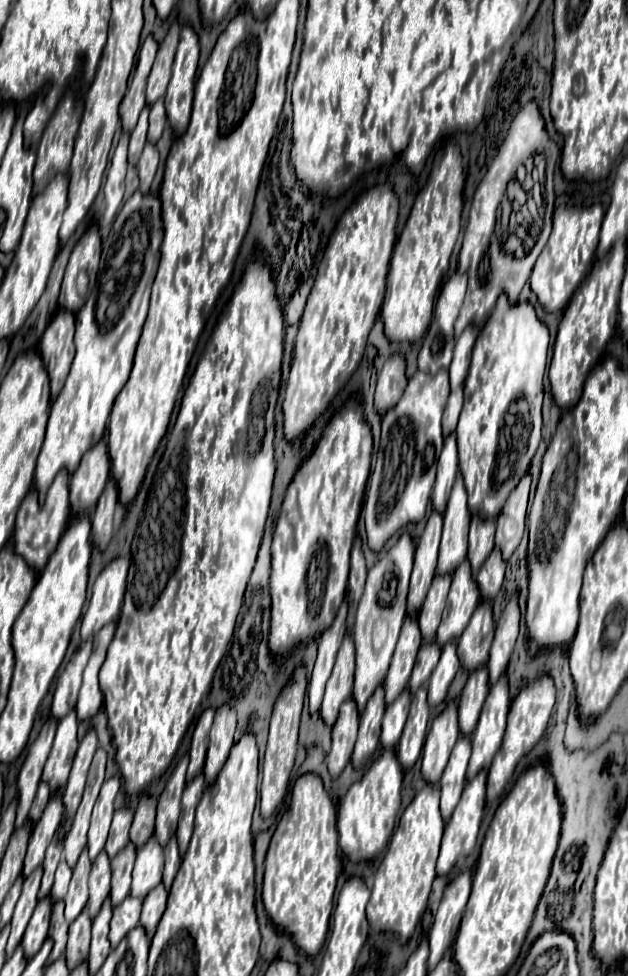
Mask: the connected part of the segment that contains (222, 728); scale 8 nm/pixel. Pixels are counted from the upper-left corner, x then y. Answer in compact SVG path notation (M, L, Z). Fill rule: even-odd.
M223 705L217 709L215 713L215 721L211 727L211 743L209 743L209 751L207 751L207 761L203 767L203 775L207 781L207 787L215 781L215 777L219 775L221 767L225 765L229 751L233 747L233 733L235 733L235 711L229 705Z

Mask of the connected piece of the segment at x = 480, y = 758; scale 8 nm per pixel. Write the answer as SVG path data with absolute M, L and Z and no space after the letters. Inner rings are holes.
M503 675L489 691L487 701L483 705L477 729L471 737L473 741L473 755L469 761L467 769L467 781L475 777L479 771L485 771L491 767L491 761L501 747L501 739L505 733L505 721L509 713L509 687L507 687L507 677Z

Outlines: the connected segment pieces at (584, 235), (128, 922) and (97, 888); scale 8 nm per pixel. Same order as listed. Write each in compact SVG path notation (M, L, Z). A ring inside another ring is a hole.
M593 205L585 209L575 207L557 207L553 213L553 233L549 237L547 247L539 255L539 261L531 273L531 289L539 297L539 303L549 313L557 313L565 309L575 289L581 285L585 275L589 273L595 257L595 249L599 243L599 225L603 221L603 207Z
M129 895L119 907L115 907L113 919L111 919L111 933L109 933L111 949L115 949L115 945L119 945L119 941L121 941L131 929L135 929L135 925L139 925L141 905L143 905L141 899Z
M103 851L97 861L93 863L91 869L91 877L89 877L89 903L87 903L87 911L89 917L95 919L103 901L109 895L109 879L111 879L111 869L109 869L109 857Z

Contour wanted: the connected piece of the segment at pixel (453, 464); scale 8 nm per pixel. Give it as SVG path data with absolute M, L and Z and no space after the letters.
M449 435L439 455L437 481L435 481L433 495L431 495L431 503L437 513L443 513L443 509L447 509L447 497L451 493L455 475L457 475L457 443L455 443L455 435Z

